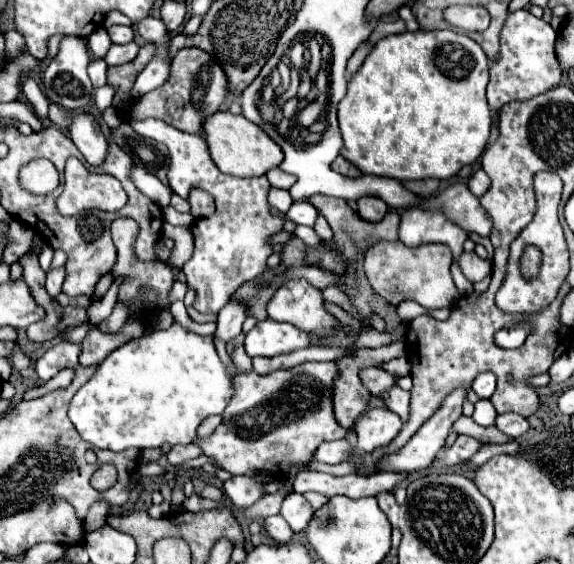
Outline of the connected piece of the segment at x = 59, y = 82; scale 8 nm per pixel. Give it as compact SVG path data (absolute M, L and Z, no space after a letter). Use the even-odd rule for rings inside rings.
M74 35L62 37L58 55L50 61L50 65L46 67L44 77L42 77L44 93L46 93L48 101L56 103L64 109L70 109L70 111L88 107L90 101L92 101L92 89L94 89L92 83L90 83L90 77L86 73L88 63L90 63L90 53L88 53L86 39L80 39L80 37L74 37Z

